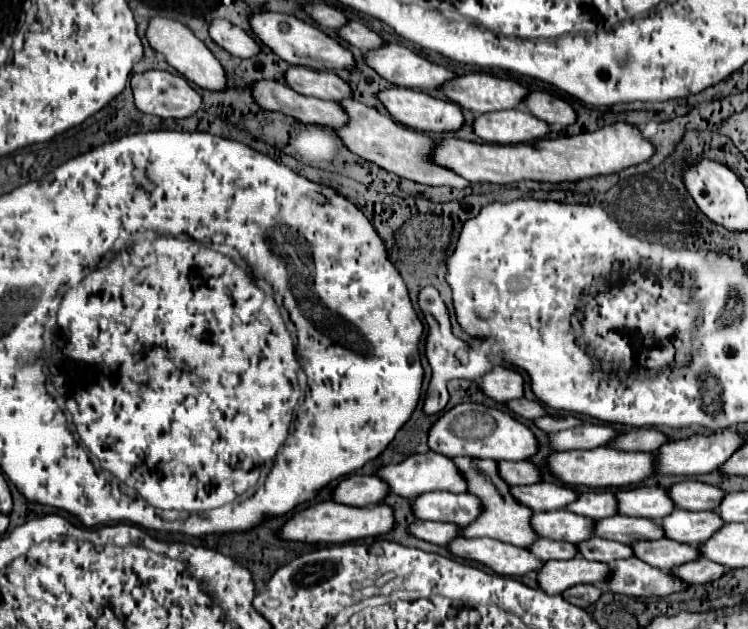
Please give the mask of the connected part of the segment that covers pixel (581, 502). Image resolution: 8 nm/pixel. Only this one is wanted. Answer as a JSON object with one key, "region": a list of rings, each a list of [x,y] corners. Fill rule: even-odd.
{"region":[[[582,490],[578,494],[578,500],[574,504],[566,506],[568,512],[574,512],[578,516],[588,516],[594,520],[608,518],[616,514],[616,498],[612,492],[592,492],[592,490]],[[594,512],[594,514],[588,514]]]}

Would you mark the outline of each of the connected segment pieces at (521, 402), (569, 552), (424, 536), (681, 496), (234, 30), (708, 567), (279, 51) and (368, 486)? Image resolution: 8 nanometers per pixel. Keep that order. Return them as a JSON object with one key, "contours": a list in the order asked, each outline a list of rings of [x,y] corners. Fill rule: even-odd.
{"contours":[[[[526,398],[508,400],[506,406],[508,406],[514,414],[518,414],[518,416],[522,416],[522,418],[528,418],[528,420],[534,420],[534,418],[538,418],[538,416],[544,416],[544,410],[542,410],[540,402],[532,402],[532,400],[526,400]]],[[[538,538],[532,546],[530,552],[534,552],[534,556],[538,556],[540,560],[570,560],[576,556],[576,546],[574,544],[562,544],[556,540],[542,540]]],[[[414,520],[408,526],[408,534],[432,544],[446,546],[450,540],[460,536],[460,526],[446,524],[446,522],[426,522],[426,520]]],[[[678,482],[666,490],[680,510],[714,510],[724,496],[720,488],[702,482]]],[[[224,18],[212,20],[208,26],[208,34],[218,46],[222,46],[224,50],[228,50],[238,58],[250,58],[260,50],[260,46],[254,42],[252,36],[248,36],[242,28],[230,24]]],[[[704,558],[686,562],[686,564],[682,564],[680,568],[670,570],[672,576],[676,576],[678,580],[682,580],[682,582],[688,584],[688,586],[714,582],[714,580],[718,580],[724,572],[726,572],[724,566],[720,566],[720,564],[712,564],[710,560],[704,560]]],[[[254,12],[254,16],[250,16],[248,24],[250,24],[252,32],[256,34],[256,38],[264,46],[268,46],[276,56],[286,60],[288,64],[306,66],[312,70],[334,70],[334,68],[352,68],[354,66],[354,58],[352,58],[350,50],[340,46],[338,40],[326,36],[316,26],[302,22],[294,16],[286,16],[286,14],[278,14],[278,12]]],[[[350,476],[344,478],[332,490],[332,502],[346,504],[346,506],[372,506],[378,504],[388,494],[388,488],[376,476]]]]}

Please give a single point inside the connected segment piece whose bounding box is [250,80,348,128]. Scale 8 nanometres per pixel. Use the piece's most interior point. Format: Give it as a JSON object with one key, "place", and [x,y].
{"place":[271,95]}

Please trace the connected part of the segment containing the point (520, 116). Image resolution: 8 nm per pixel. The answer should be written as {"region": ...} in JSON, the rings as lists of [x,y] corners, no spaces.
{"region":[[[522,108],[480,114],[472,122],[472,130],[484,142],[494,144],[522,144],[548,134],[546,122],[530,116]]]}

